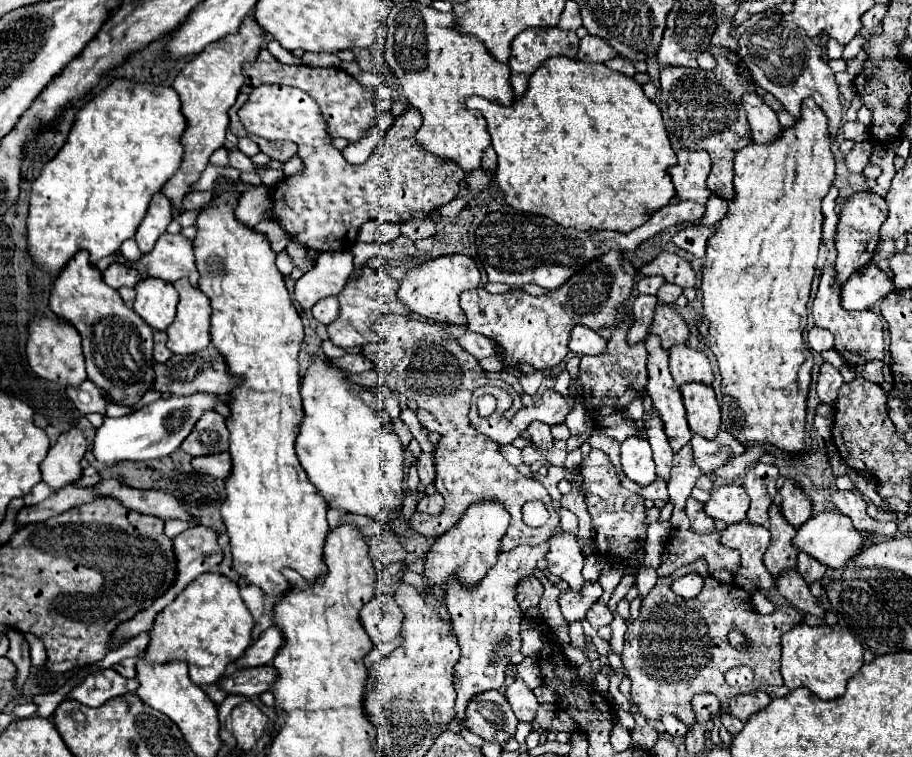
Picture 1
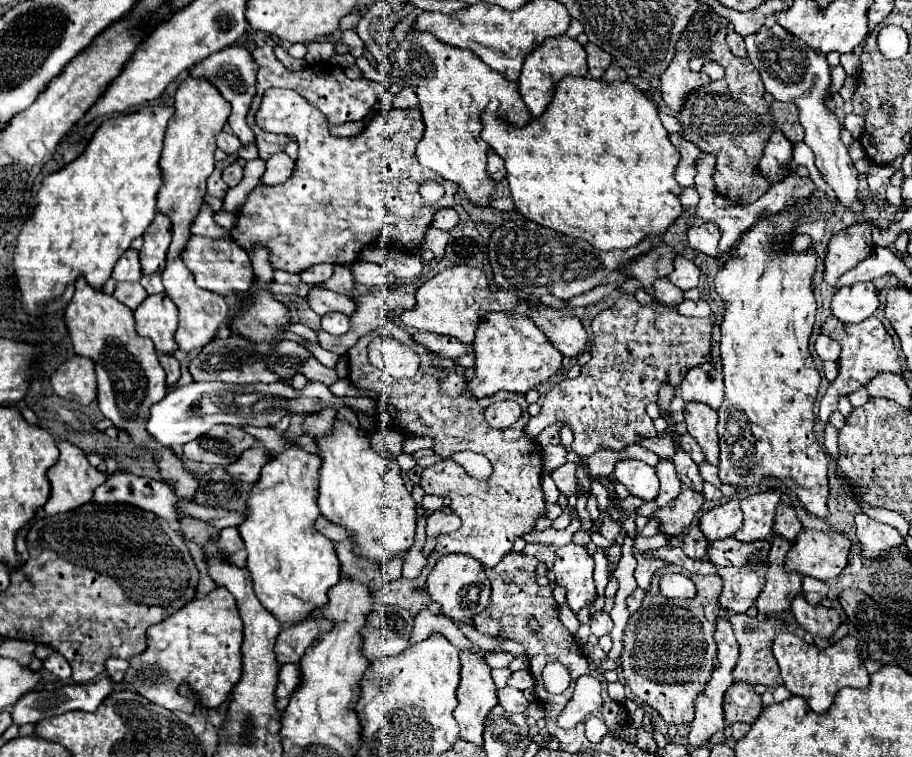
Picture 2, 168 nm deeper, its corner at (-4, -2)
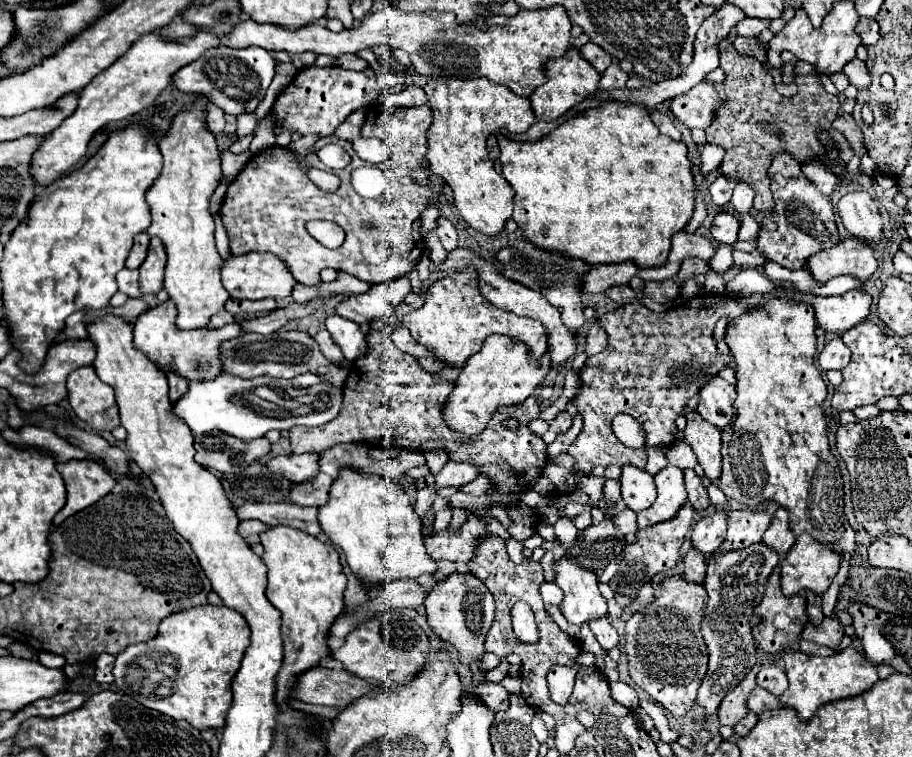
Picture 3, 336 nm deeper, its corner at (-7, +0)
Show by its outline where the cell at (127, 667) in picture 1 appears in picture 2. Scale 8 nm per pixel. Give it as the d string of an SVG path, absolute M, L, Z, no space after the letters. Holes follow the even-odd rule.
M107 658L105 660L105 674L113 682L123 682L123 676L125 676L127 668L129 668L127 660L121 660L121 658Z

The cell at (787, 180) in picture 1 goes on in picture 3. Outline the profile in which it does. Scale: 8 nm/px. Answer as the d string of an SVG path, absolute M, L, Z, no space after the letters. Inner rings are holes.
M766 298L762 304L746 310L742 316L734 318L728 322L726 326L726 334L724 340L734 356L736 362L736 390L738 390L738 398L734 402L734 422L722 430L722 476L720 476L720 488L722 492L740 502L746 508L756 508L760 502L764 500L776 500L780 506L788 508L790 512L790 530L798 536L798 534L810 534L814 540L822 542L822 544L830 544L832 550L836 552L854 552L854 544L856 544L856 534L852 530L852 526L848 524L846 516L844 516L844 492L842 492L842 476L838 470L838 462L830 452L830 444L828 444L828 432L826 432L826 418L822 412L822 402L826 398L826 384L822 380L820 370L814 366L814 352L816 352L816 318L812 316L812 306L806 302L796 302L796 300L780 300L780 298Z

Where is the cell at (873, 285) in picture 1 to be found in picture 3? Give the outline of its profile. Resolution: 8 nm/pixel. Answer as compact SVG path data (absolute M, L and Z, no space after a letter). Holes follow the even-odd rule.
M850 290L842 296L818 296L812 302L816 322L826 334L840 334L864 322L872 310L872 296L864 290Z

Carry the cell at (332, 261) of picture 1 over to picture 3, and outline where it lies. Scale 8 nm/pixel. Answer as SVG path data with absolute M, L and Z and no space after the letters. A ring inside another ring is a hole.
M406 276L392 282L373 284L364 294L352 294L344 298L336 306L336 314L356 324L370 324L376 318L392 316L394 308L406 298L410 290L412 288Z

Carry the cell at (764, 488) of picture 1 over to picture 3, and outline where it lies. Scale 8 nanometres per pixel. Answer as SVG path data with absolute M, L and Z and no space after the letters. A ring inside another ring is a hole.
M730 510L728 512L728 532L720 550L738 550L762 540L772 514L766 510Z

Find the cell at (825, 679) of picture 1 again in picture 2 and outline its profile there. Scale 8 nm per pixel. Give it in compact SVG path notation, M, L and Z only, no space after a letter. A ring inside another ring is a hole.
M785 632L775 638L771 650L779 662L785 688L793 696L805 698L805 702L809 704L809 708L813 712L819 712L819 714L825 712L831 706L835 694L845 686L849 686L849 688L867 688L869 686L869 672L865 670L865 664L863 664L861 644L851 634L847 634L845 638L829 644L827 648L821 650L815 644L807 644L799 636Z

